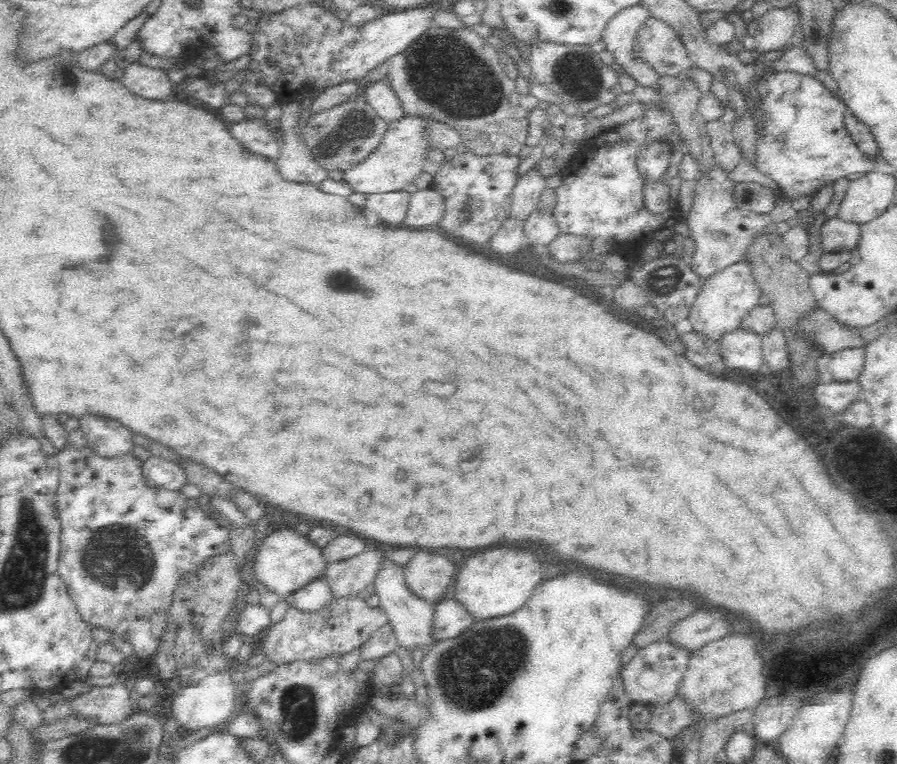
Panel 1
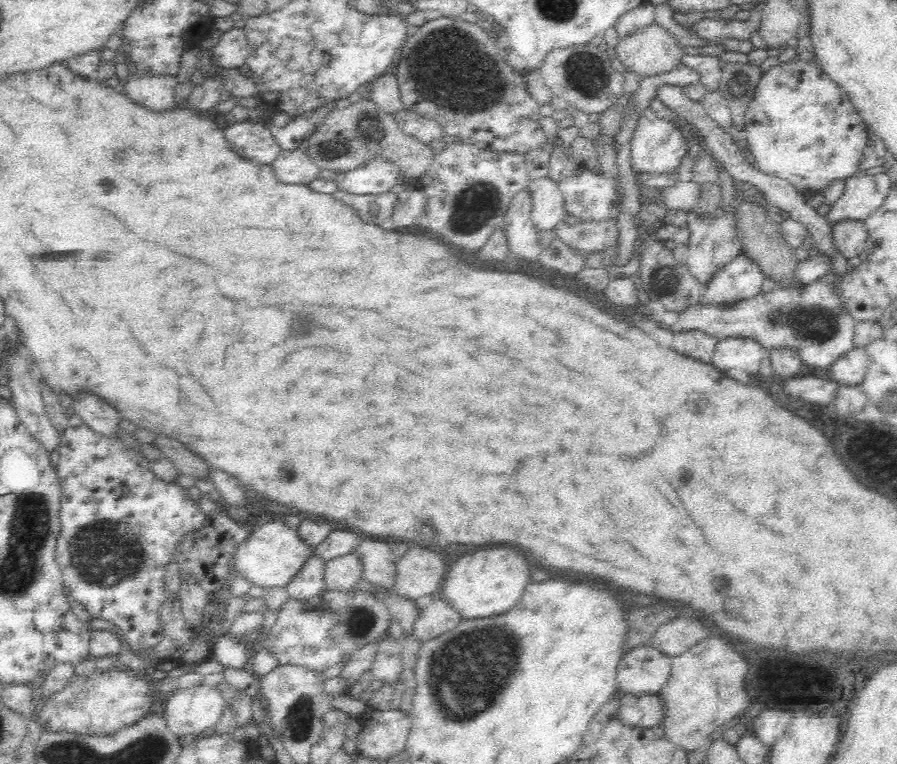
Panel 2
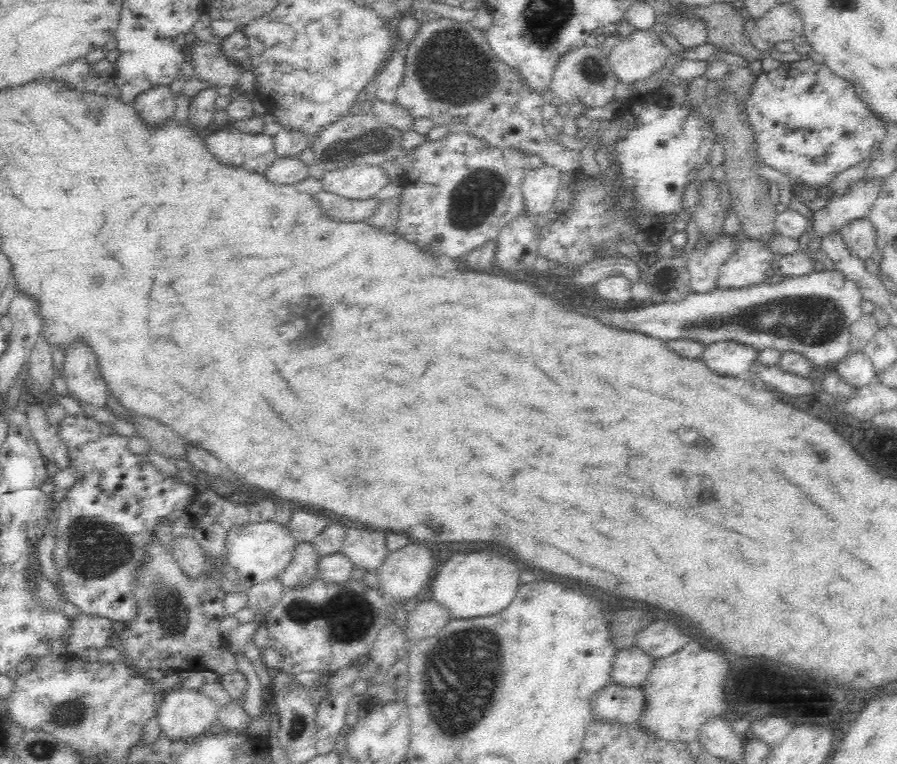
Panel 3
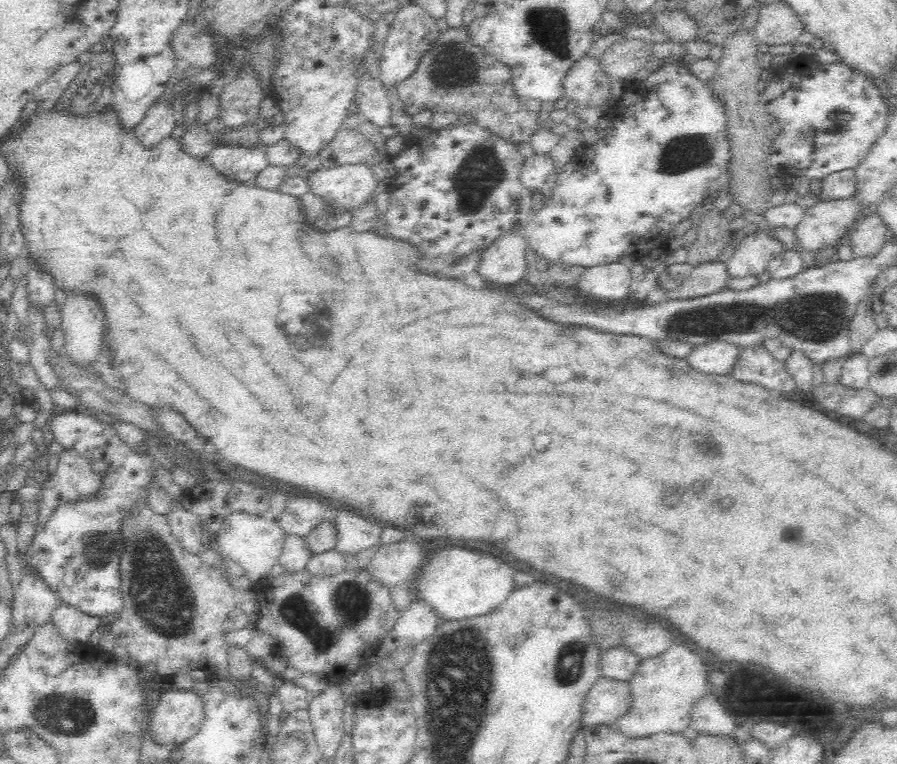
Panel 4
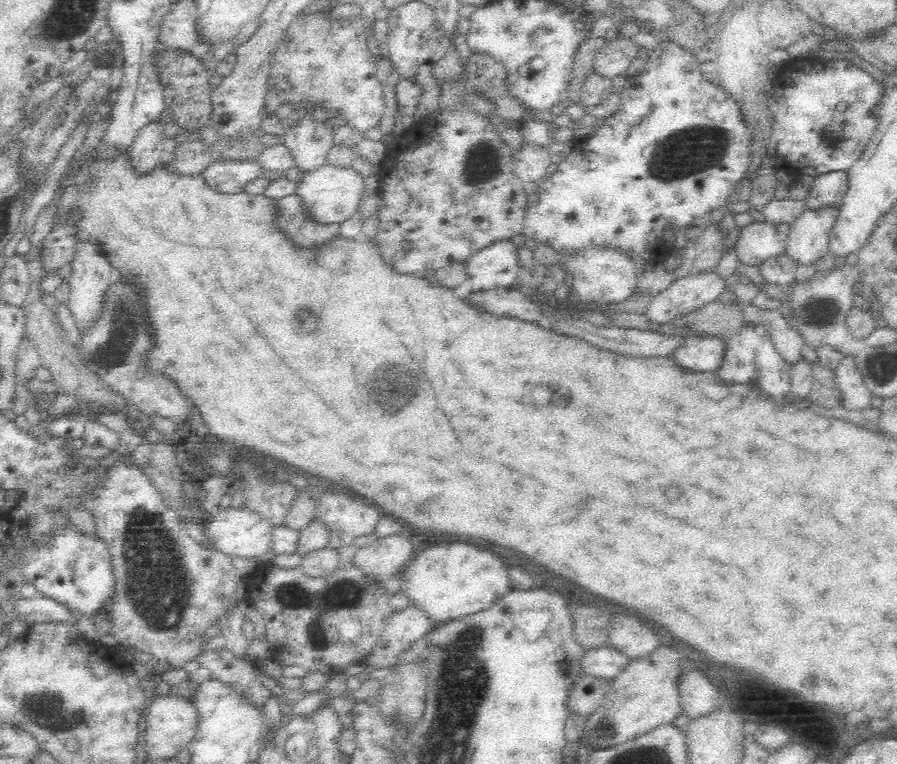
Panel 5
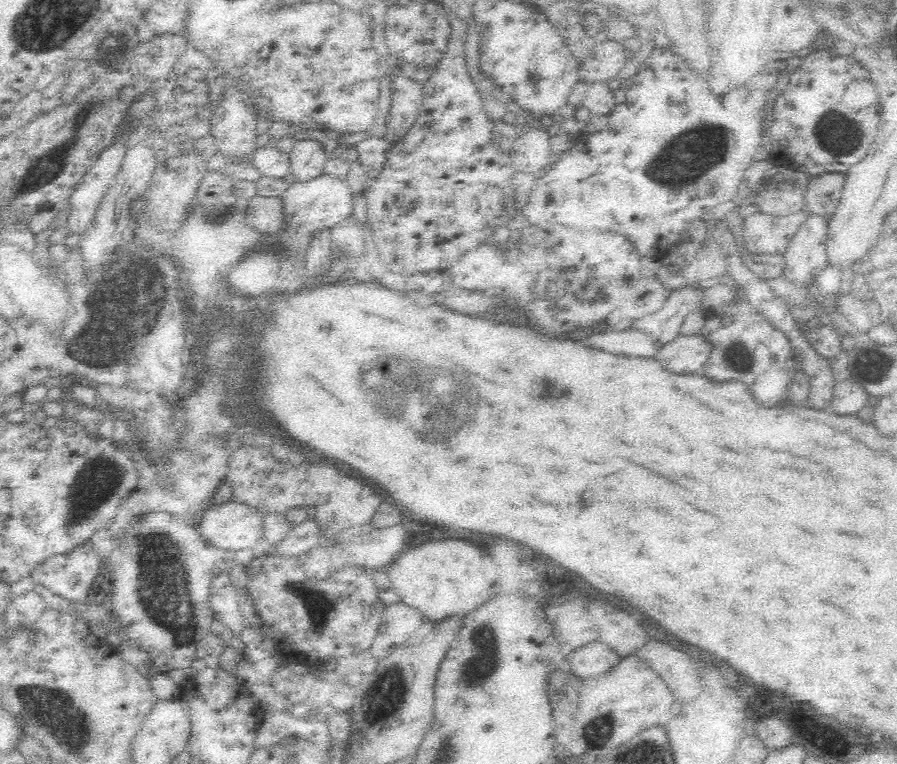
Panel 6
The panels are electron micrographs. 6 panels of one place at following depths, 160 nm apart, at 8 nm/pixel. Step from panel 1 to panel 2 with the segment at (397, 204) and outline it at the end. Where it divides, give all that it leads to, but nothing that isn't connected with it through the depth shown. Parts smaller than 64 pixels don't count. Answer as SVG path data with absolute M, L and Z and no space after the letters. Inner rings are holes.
M336 189L332 192L332 198L345 205L352 207L352 210L368 224L380 226L384 221L388 221L392 214L392 206L396 200L396 194L383 192L382 194L353 195L343 190Z

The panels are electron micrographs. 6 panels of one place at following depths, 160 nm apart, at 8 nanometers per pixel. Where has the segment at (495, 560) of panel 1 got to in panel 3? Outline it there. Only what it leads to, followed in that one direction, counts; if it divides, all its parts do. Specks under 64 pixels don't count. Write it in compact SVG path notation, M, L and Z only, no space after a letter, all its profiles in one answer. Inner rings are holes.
M472 552L472 554L452 554L438 568L438 574L431 578L430 600L440 603L455 619L476 618L500 612L514 598L520 586L520 570L508 558L494 552Z

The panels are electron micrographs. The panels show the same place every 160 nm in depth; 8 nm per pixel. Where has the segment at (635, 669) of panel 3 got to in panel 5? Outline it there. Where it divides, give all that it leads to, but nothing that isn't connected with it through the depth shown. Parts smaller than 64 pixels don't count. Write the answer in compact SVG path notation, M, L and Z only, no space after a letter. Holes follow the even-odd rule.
M590 644L580 660L580 670L582 673L606 681L620 674L620 670L624 670L628 661L629 659L620 654L616 648Z

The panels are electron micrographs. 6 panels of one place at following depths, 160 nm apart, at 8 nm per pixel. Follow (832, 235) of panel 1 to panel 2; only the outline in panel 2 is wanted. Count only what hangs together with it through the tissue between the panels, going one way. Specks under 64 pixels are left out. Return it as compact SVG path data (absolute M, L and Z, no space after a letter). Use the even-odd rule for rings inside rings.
M846 220L833 226L834 242L848 258L866 254L869 237L867 226L862 220Z

